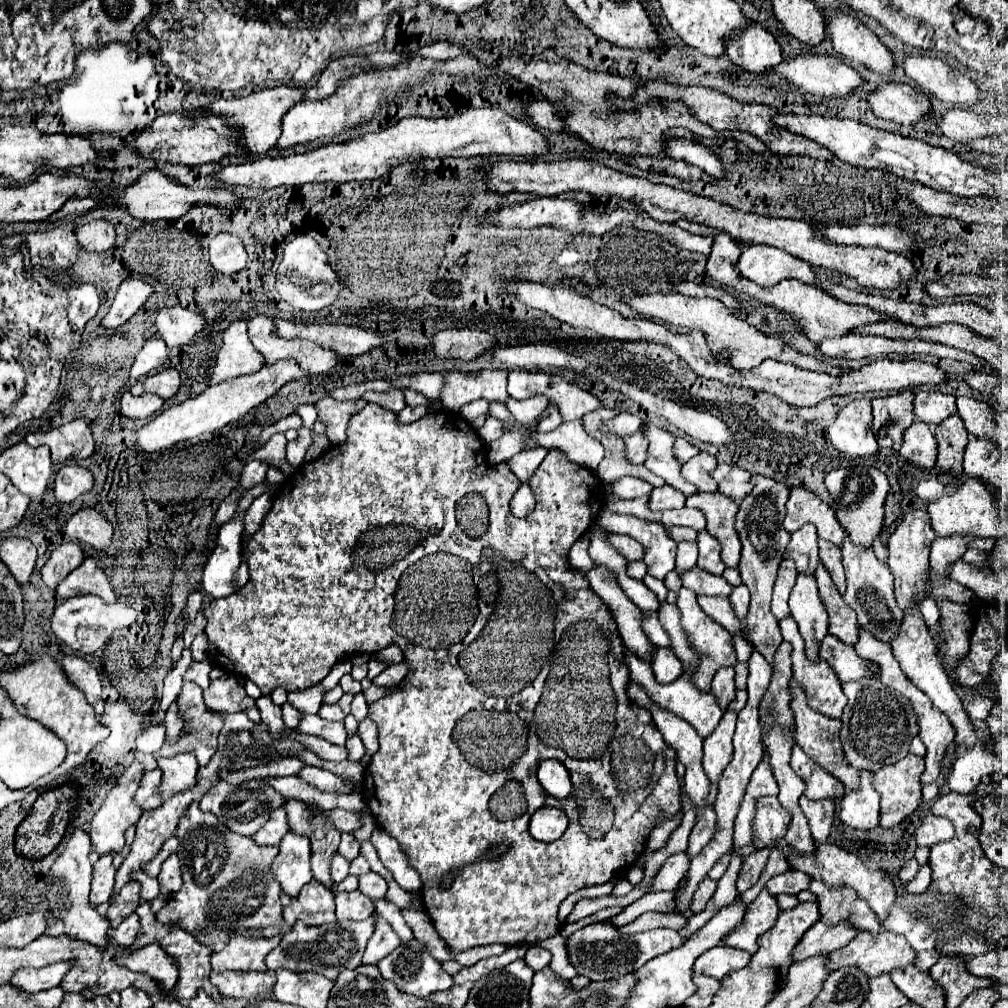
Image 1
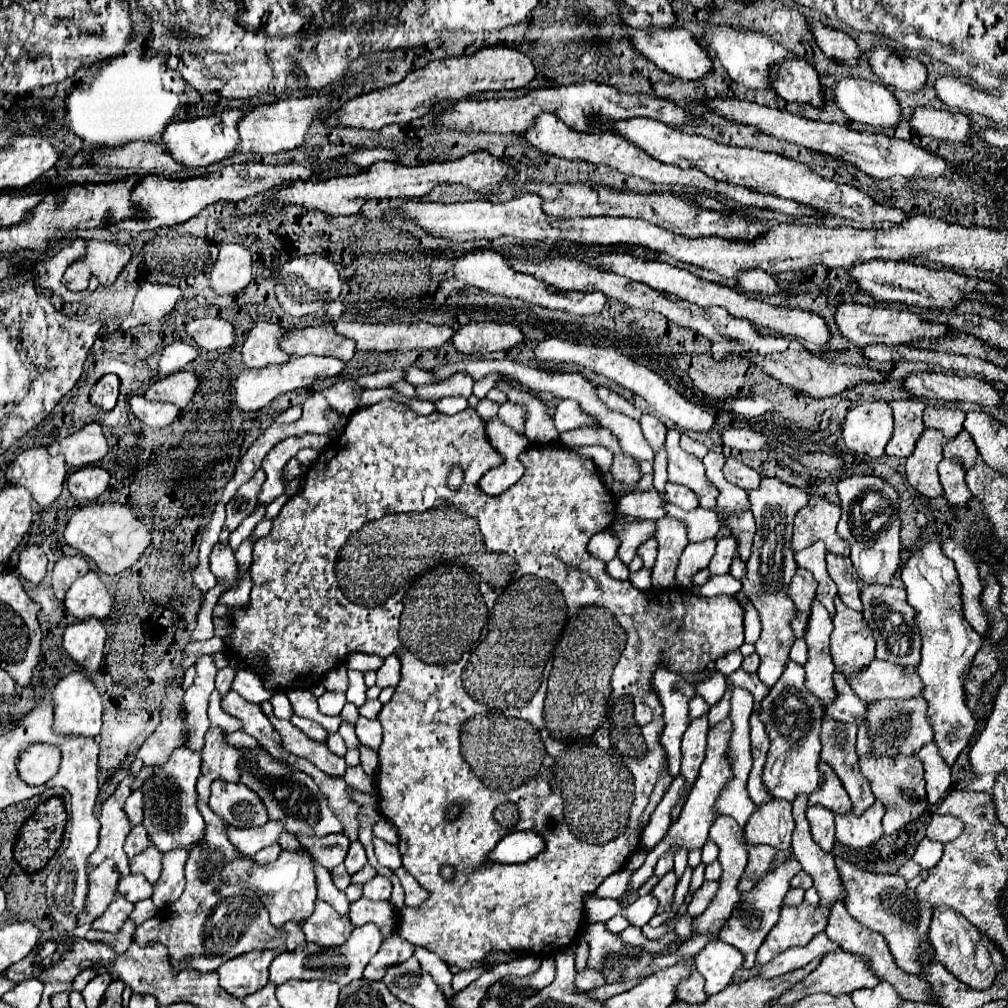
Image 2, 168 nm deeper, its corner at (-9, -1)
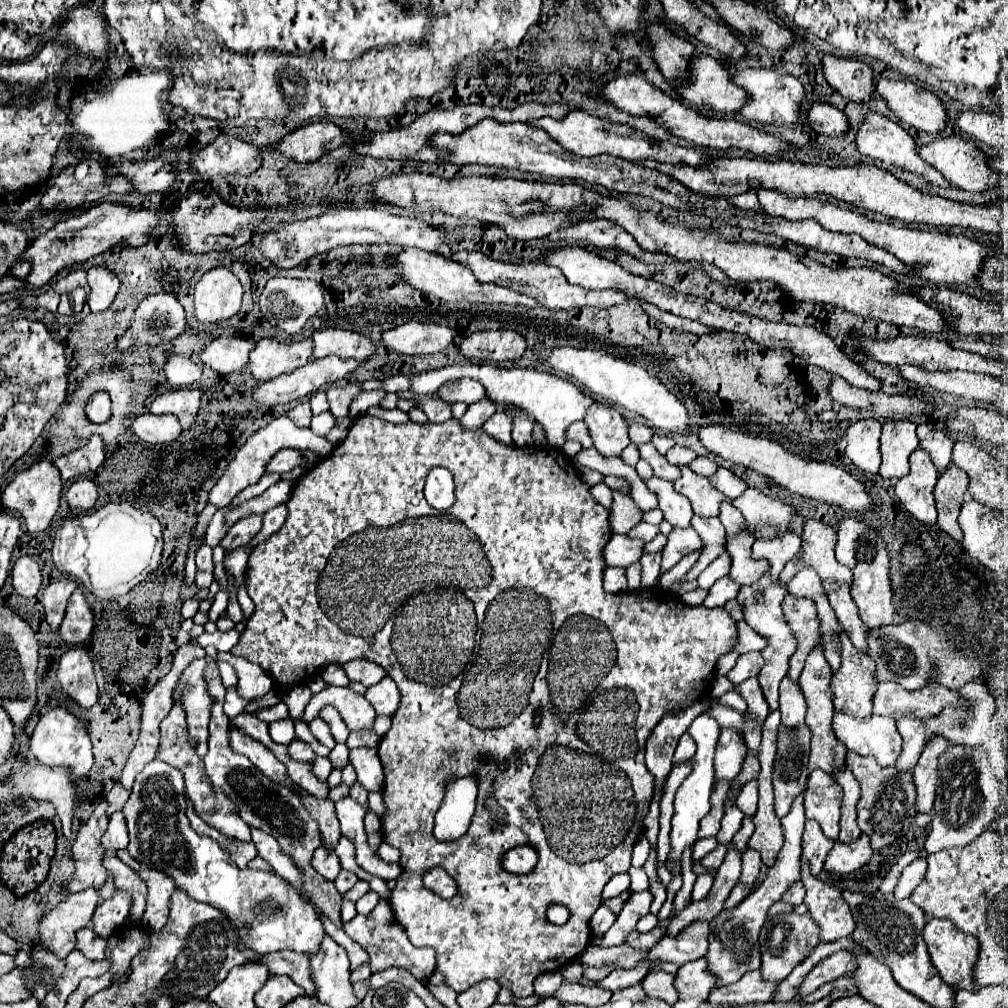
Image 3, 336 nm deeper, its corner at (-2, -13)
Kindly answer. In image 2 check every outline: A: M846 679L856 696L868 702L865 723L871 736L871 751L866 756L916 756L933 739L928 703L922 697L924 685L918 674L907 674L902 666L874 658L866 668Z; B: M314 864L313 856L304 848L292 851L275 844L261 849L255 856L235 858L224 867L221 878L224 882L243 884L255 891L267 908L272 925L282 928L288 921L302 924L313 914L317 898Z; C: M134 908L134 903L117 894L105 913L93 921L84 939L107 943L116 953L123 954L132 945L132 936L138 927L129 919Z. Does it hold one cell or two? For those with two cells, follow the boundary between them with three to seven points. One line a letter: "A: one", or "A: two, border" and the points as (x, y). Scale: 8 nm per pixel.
A: two, border (921, 694), (909, 698), (875, 699), (868, 702)
B: two, border (282, 849), (274, 860), (264, 865), (257, 864), (248, 858)
C: two, border (128, 918), (116, 932), (100, 931), (91, 928)

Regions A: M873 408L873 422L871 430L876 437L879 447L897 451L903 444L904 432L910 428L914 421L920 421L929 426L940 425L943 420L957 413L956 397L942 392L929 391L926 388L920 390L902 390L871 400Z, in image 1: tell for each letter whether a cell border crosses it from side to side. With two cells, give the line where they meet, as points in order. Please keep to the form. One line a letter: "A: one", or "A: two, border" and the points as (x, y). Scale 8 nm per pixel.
A: two, border (914, 390), (912, 411), (915, 420)

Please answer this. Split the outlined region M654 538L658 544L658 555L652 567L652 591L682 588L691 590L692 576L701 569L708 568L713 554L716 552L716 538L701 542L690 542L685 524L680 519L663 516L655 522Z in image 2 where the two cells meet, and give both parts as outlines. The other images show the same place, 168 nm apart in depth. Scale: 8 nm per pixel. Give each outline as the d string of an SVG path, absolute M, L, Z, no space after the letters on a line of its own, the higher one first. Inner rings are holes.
M663 516L655 522L654 538L658 544L658 555L652 567L652 591L677 587L676 571L681 555L690 543L685 524L680 519Z
M716 538L701 542L690 542L680 557L676 571L677 588L691 590L692 576L701 569L708 568L713 554L716 552Z

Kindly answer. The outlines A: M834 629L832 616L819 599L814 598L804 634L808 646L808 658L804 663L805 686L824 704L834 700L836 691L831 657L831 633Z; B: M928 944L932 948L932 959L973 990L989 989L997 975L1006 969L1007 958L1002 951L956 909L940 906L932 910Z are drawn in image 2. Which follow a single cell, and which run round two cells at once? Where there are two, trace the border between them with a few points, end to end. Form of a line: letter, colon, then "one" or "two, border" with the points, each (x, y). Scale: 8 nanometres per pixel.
A: one
B: one

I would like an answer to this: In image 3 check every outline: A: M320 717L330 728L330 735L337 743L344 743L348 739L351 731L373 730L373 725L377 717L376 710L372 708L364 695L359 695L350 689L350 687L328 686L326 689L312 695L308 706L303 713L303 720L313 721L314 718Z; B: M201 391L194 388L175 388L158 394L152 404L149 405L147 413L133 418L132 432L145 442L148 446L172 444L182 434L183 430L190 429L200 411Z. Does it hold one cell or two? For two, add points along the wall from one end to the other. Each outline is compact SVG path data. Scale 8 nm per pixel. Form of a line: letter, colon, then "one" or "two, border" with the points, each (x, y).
A: two, border (317, 716), (317, 713), (326, 704), (330, 704), (344, 721), (345, 727), (349, 732)
B: two, border (148, 411), (156, 414), (171, 412), (178, 419), (182, 430)

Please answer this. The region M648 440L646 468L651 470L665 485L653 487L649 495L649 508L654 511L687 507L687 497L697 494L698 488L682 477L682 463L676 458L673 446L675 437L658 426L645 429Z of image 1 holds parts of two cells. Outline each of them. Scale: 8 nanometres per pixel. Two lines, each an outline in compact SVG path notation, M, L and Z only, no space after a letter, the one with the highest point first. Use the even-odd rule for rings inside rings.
M652 425L647 426L645 435L649 443L646 468L662 478L665 485L670 485L682 492L683 496L689 497L697 494L698 488L682 477L682 463L676 458L673 450L674 435L668 430Z
M670 485L653 487L649 498L649 508L654 511L687 507L687 497Z

